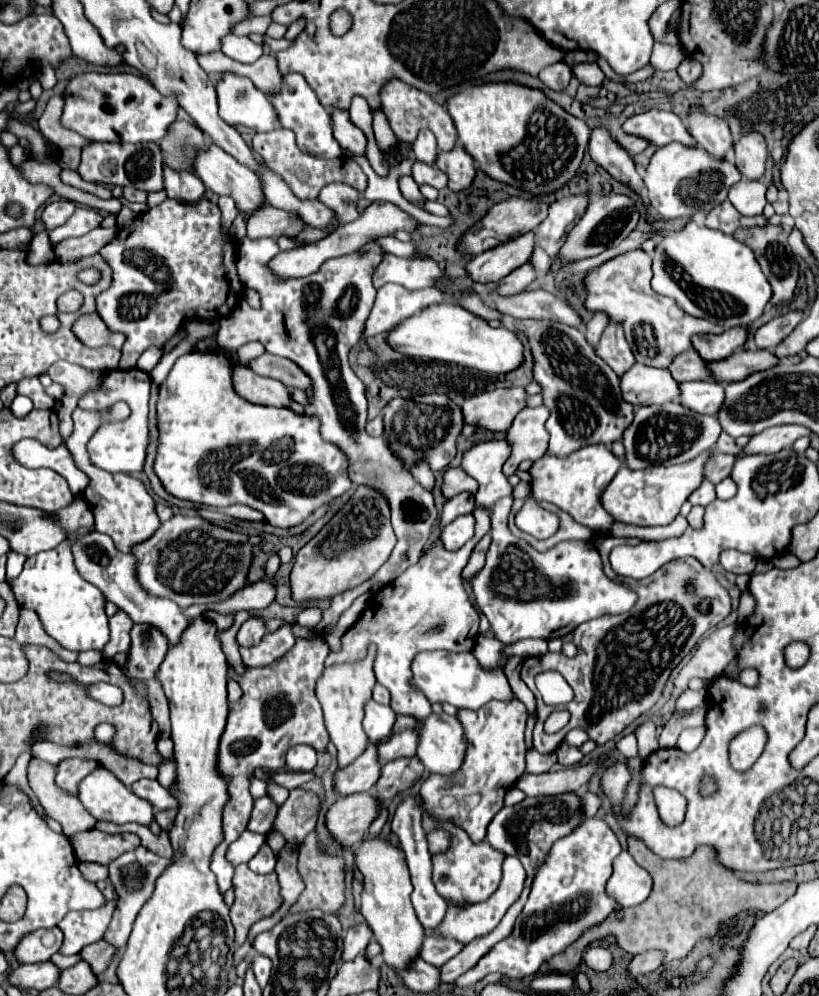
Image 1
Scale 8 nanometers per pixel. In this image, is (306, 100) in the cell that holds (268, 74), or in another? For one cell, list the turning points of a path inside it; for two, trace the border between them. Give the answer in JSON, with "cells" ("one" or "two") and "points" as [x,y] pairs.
{"cells":"two","points":[[269,96],[275,95],[277,94],[277,92],[279,92],[279,90],[281,90],[283,85],[282,77]]}

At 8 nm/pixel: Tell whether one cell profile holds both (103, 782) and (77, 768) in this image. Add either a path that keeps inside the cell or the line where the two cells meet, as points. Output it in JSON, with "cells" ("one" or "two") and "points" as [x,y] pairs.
{"cells":"two","points":[[76,797],[78,783],[81,783],[82,779],[84,779],[86,775],[89,775],[92,771],[94,771],[94,769],[99,768]]}

